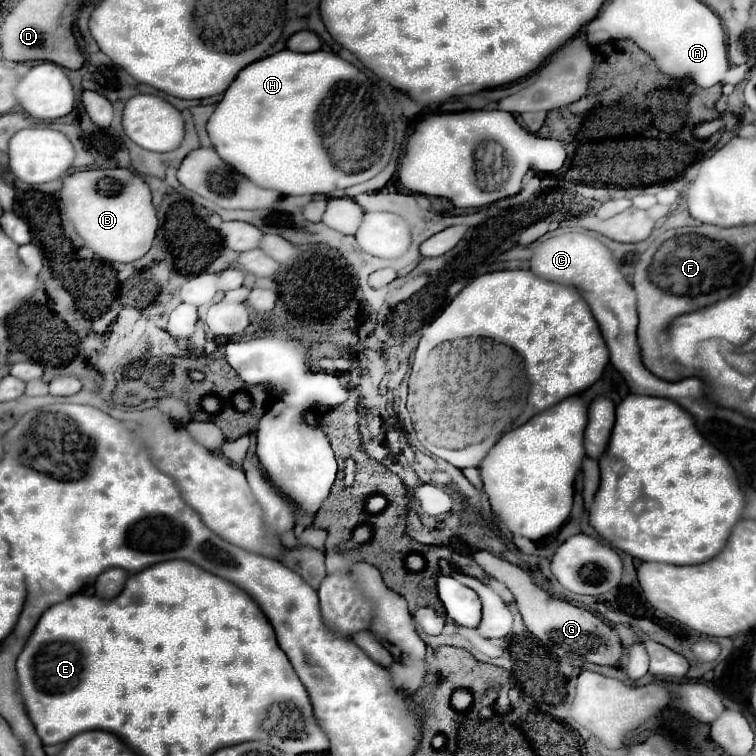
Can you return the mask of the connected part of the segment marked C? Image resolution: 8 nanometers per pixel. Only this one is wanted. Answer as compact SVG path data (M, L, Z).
M567 232L539 242L533 248L533 256L529 260L529 268L533 274L557 282L567 284L579 290L579 294L589 304L597 324L601 326L601 334L605 336L605 344L609 346L611 364L623 374L631 392L647 394L647 396L663 396L667 394L665 380L653 376L641 362L639 346L637 346L637 298L633 288L627 284L617 264L611 258L607 246L603 246L597 238L581 238L587 236L583 232Z

